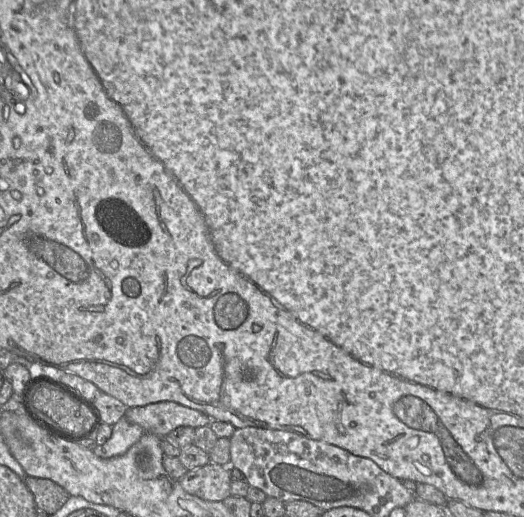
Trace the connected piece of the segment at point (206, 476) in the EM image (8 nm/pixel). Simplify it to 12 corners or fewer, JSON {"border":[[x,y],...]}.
{"border":[[212,462],[179,480],[206,501],[231,496],[229,466]]}

